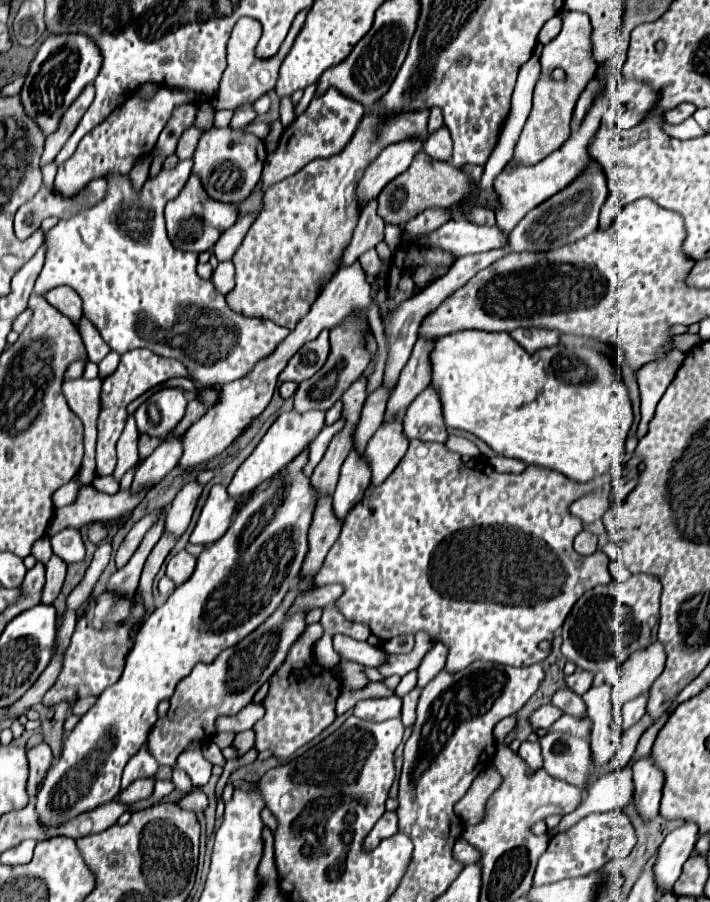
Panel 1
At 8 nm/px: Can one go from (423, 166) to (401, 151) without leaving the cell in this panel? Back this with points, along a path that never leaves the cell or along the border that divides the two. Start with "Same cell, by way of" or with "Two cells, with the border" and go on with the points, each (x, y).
Two cells, with the border (377, 199), (380, 192), (387, 187), (388, 182), (396, 179), (402, 172), (405, 172), (413, 162), (414, 156), (420, 150), (423, 150)

